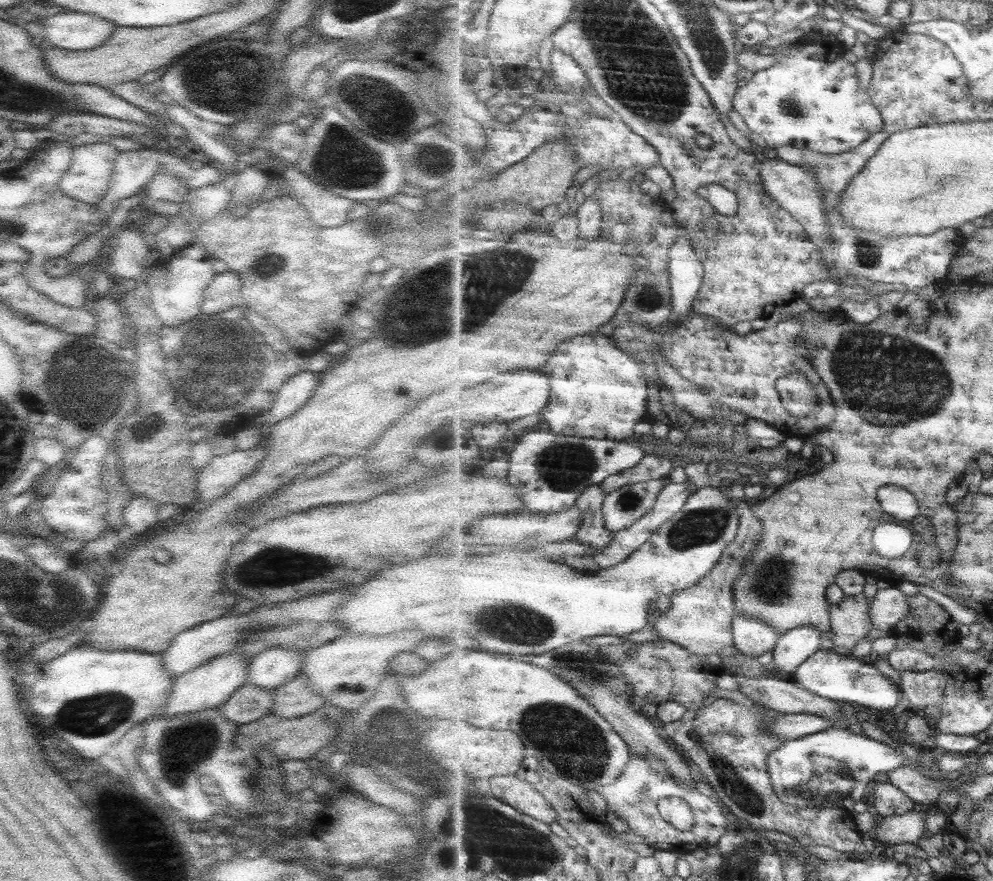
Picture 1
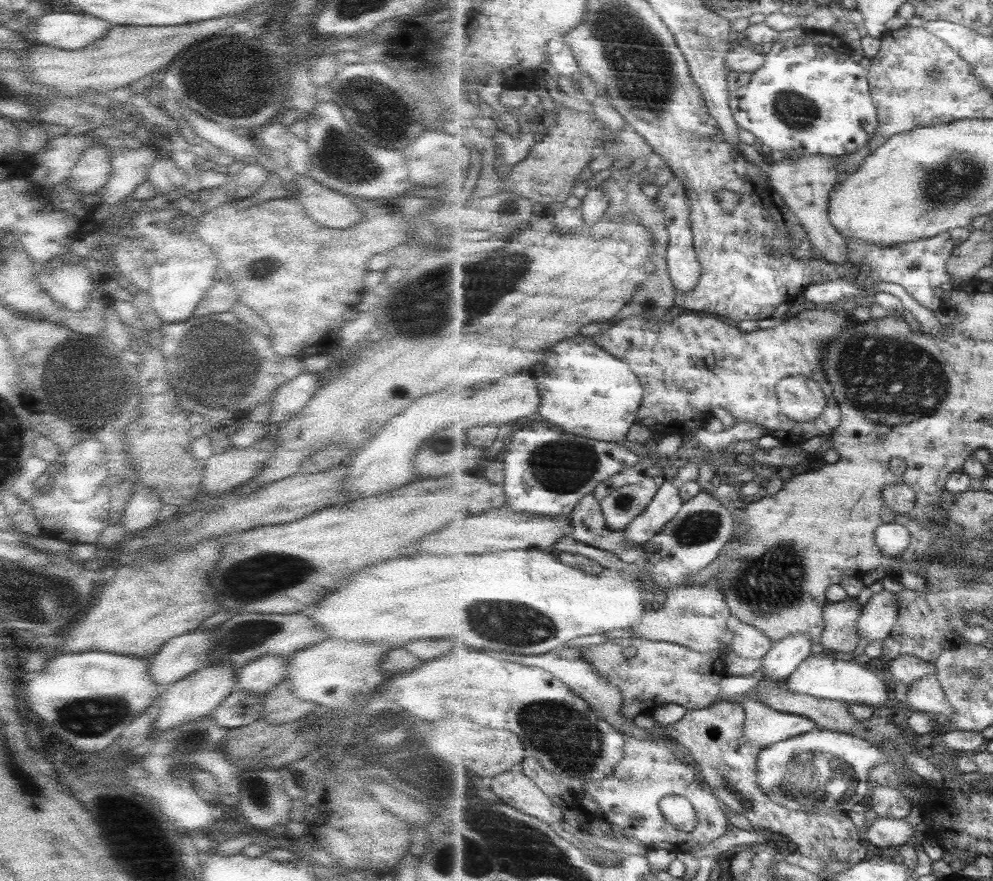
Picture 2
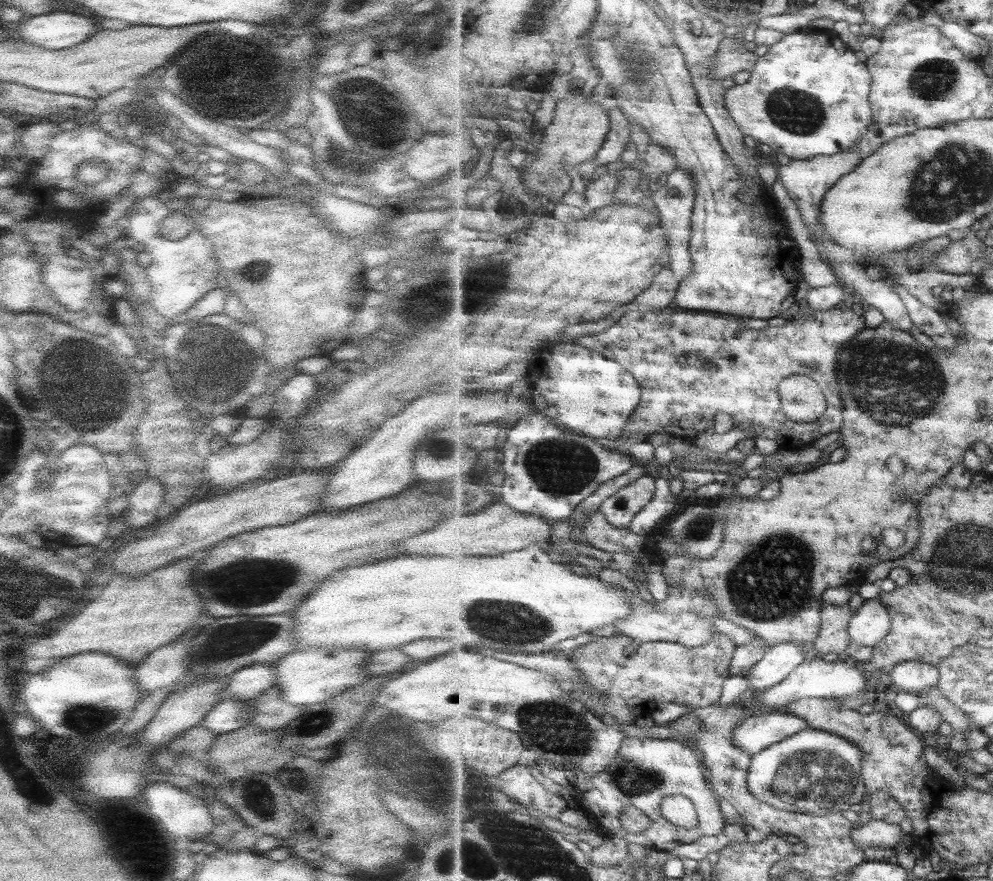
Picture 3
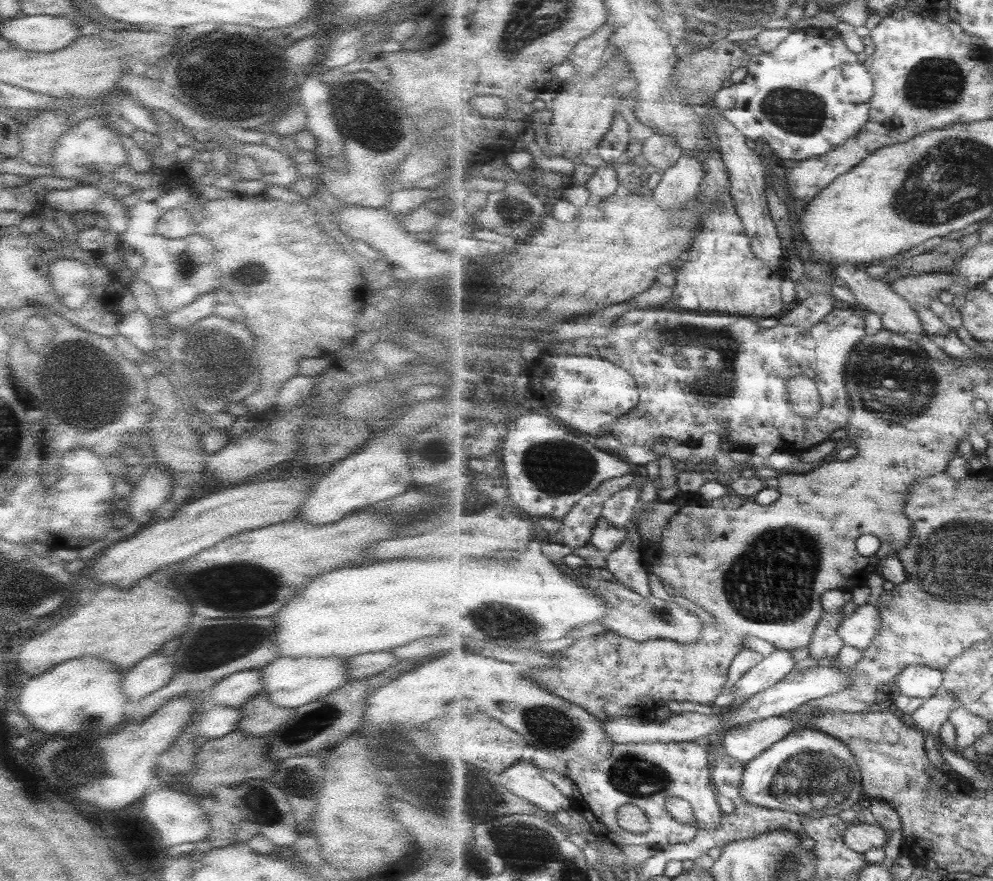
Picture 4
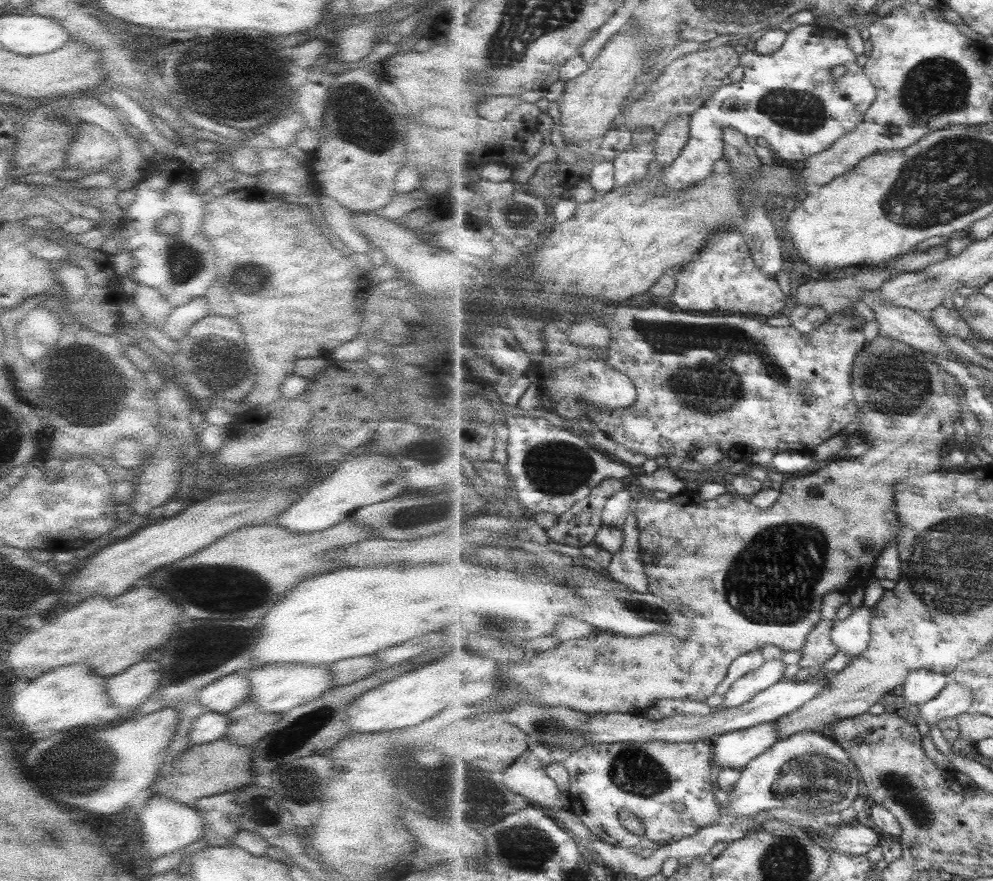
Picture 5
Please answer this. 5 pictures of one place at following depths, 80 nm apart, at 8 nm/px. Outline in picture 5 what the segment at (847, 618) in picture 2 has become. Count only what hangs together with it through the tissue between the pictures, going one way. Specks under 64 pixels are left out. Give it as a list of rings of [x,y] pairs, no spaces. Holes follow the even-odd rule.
[[[822,620],[818,627],[807,637],[807,643],[802,648],[802,659],[800,665],[803,668],[808,666],[822,666],[827,661],[832,661],[840,651],[838,646],[831,640],[831,632],[836,621]]]

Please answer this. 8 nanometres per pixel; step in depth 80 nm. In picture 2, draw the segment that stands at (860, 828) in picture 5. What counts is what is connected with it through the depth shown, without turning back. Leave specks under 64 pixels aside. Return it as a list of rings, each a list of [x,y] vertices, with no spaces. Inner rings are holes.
[[[873,816],[870,828],[863,830],[863,836],[865,843],[873,848],[899,848],[911,842],[916,827],[906,819]]]

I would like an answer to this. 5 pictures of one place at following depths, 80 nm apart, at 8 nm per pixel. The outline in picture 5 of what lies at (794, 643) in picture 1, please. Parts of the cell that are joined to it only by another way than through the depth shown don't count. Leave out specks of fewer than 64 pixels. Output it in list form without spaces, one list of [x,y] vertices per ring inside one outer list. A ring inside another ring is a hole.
[[[778,660],[765,661],[761,668],[745,675],[733,684],[725,696],[724,706],[719,709],[741,706],[751,700],[756,694],[759,694],[759,692],[763,692],[766,688],[777,684],[784,678],[786,665],[783,661]]]

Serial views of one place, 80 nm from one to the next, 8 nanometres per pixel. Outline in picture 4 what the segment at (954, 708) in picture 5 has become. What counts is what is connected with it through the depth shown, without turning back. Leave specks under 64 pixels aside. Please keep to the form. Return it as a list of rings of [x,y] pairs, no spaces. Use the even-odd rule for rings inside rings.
[[[946,691],[943,697],[931,697],[926,699],[923,706],[920,706],[911,716],[914,720],[913,726],[919,730],[925,730],[935,738],[939,736],[941,726],[948,720],[949,713],[959,707],[958,700],[954,694]]]

